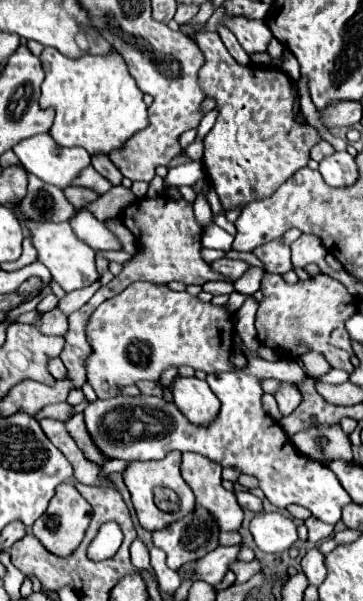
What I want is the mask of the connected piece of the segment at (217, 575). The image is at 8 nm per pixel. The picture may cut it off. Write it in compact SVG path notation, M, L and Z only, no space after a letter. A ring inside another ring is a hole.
M240 545L214 549L204 559L198 559L196 565L188 573L184 573L184 579L206 581L210 585L218 585L222 581L224 573L228 571L228 565L238 557L238 551L240 551Z

